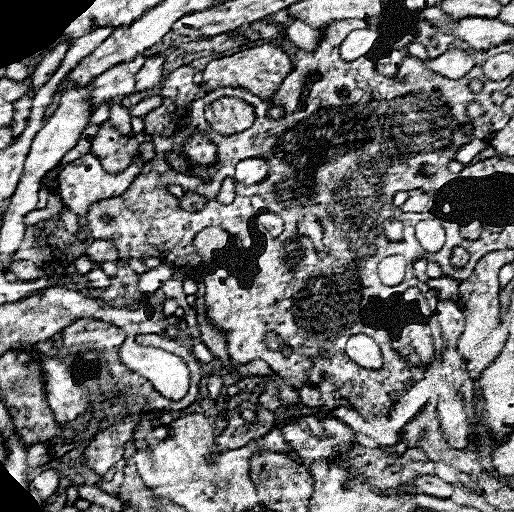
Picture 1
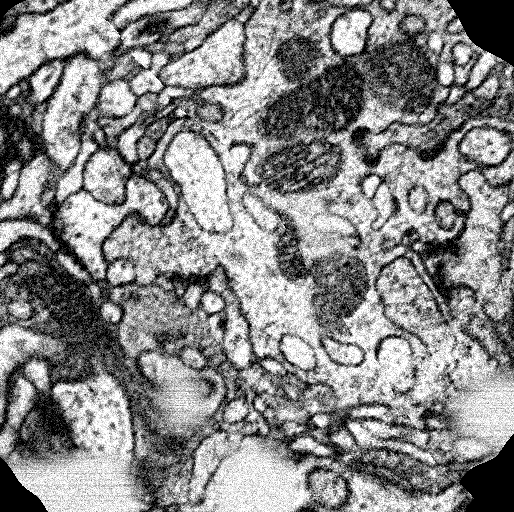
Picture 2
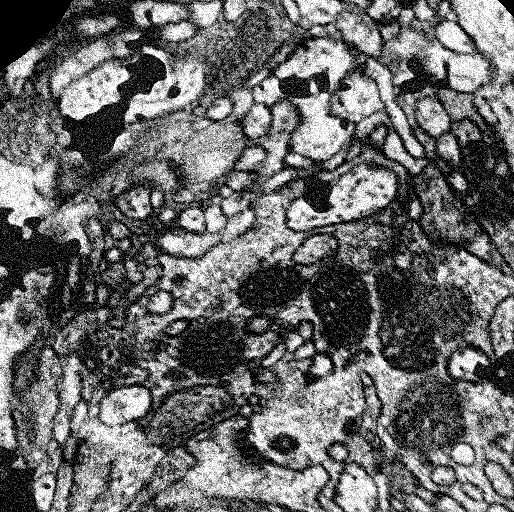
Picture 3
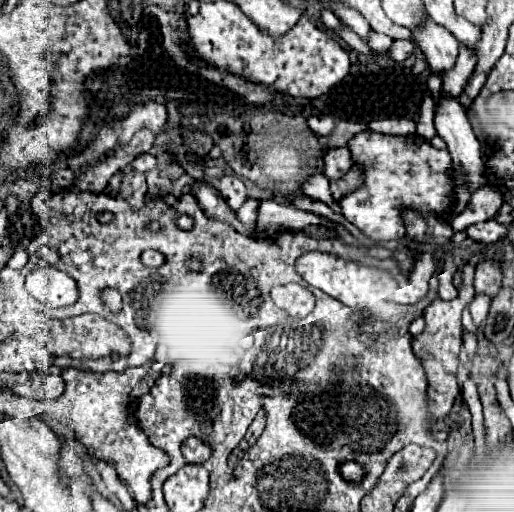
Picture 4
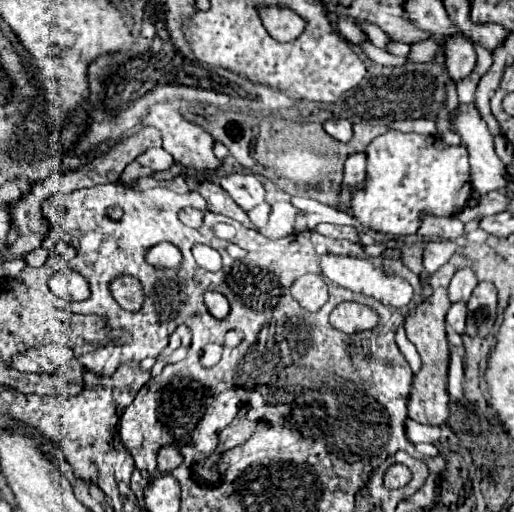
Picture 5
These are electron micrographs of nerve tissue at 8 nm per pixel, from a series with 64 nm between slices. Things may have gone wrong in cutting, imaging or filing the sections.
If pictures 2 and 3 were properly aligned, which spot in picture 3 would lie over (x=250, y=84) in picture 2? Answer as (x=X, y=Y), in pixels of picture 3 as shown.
(x=420, y=259)

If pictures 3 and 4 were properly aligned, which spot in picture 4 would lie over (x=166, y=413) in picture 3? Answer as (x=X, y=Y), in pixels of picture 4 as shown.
(x=79, y=327)

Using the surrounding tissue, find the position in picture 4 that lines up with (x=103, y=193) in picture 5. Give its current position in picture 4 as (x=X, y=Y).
(x=92, y=197)

